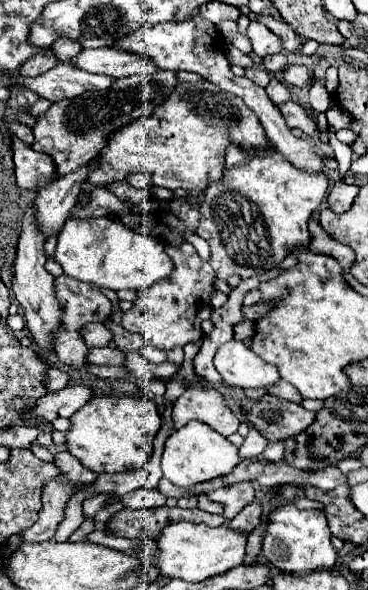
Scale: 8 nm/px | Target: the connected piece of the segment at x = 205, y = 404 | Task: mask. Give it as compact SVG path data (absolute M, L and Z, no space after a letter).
M204 387L186 389L178 397L172 409L174 429L180 429L194 419L206 423L208 427L212 427L224 437L236 433L240 425L238 417L228 409L222 395L216 389L204 389Z

